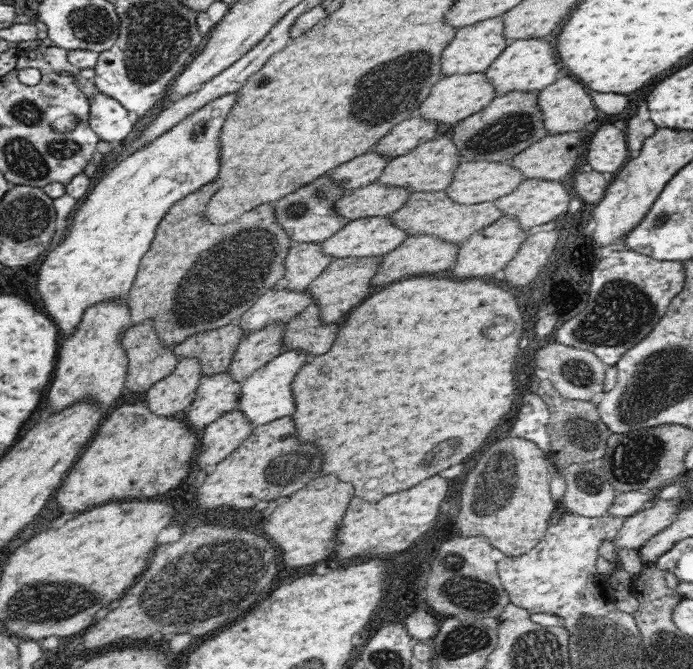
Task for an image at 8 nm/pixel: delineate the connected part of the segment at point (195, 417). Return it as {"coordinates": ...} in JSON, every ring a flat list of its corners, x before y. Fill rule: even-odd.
{"coordinates":[[230,370,204,375,194,402,188,408,188,419,202,430,225,412,239,406,242,381]]}

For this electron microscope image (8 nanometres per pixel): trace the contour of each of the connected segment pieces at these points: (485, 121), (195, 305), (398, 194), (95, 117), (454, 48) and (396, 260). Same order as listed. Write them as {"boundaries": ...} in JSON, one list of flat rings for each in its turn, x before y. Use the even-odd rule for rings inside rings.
{"boundaries":[[[512,89,499,94,487,107,455,123,452,137,463,152,463,162,494,160,509,162,550,135,538,90]],[[216,178,170,208,164,222,160,222,156,240,140,264,137,280,130,287,134,324,146,317,156,317,156,329,168,345,179,345,192,333,238,321,261,296,284,282,286,258,296,242,290,231,278,220,276,202,260,204,233,221,216,223,210,219,206,210,212,196,224,184,224,178]],[[376,181,350,190,336,204,339,212,350,220,362,216,386,216,404,208,412,193,406,185]],[[98,94,90,99,89,126,102,142,108,144,122,144,128,140,130,132,134,130,134,121,124,107,115,100]],[[504,14,491,16,476,21,474,24,459,27,456,38,448,44,448,48,442,54,442,71,444,71,444,75,486,71,494,64,498,56,506,50,510,41,510,38,506,35]],[[432,233,413,234,398,248,386,253,386,260,375,278,375,286,383,287,390,283,406,279,410,275,419,275,421,272,438,272,450,270,460,256,461,241,444,239]]]}

